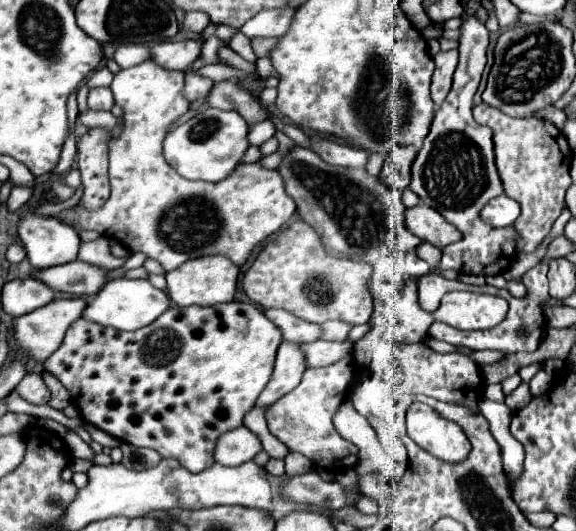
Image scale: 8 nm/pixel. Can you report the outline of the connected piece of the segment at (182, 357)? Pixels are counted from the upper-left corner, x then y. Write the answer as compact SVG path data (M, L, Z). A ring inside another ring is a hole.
M227 302L227 304L219 304L219 306L187 306L187 308L169 308L165 314L161 314L151 326L135 330L135 332L121 332L109 326L99 326L91 320L77 320L69 326L63 344L45 360L45 372L53 374L55 378L59 378L59 382L69 390L71 394L71 402L79 406L83 418L97 426L97 428L107 428L107 434L129 442L133 446L145 446L145 448L153 448L157 450L163 458L173 458L177 460L181 466L185 466L191 472L201 472L209 466L215 464L213 460L213 448L217 438L223 432L235 430L243 424L243 416L253 408L255 400L259 398L259 394L263 392L263 388L267 386L271 374L273 374L273 362L275 362L275 354L279 344L283 342L279 328L255 306L255 304L247 304L247 302Z

